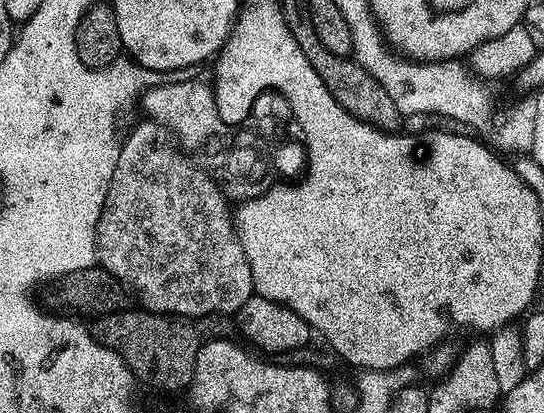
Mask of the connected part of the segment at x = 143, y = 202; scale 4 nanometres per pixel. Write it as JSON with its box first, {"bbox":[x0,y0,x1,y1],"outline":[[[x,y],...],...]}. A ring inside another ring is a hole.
{"bbox":[95,122,254,318],"outline":[[[144,122],[133,132],[125,136],[122,141],[117,166],[113,170],[113,182],[109,182],[109,194],[105,198],[105,207],[101,210],[101,218],[97,222],[95,231],[95,250],[98,265],[113,278],[117,278],[128,293],[135,296],[140,305],[148,312],[160,312],[166,316],[186,316],[188,318],[212,318],[218,312],[231,312],[237,314],[245,302],[254,293],[253,274],[249,270],[249,262],[245,258],[245,250],[241,250],[241,242],[235,239],[235,221],[233,219],[233,208],[229,203],[223,189],[216,184],[215,180],[207,173],[203,172],[193,160],[188,158],[178,147],[170,148],[167,144],[159,141],[160,129],[151,122]]]}

